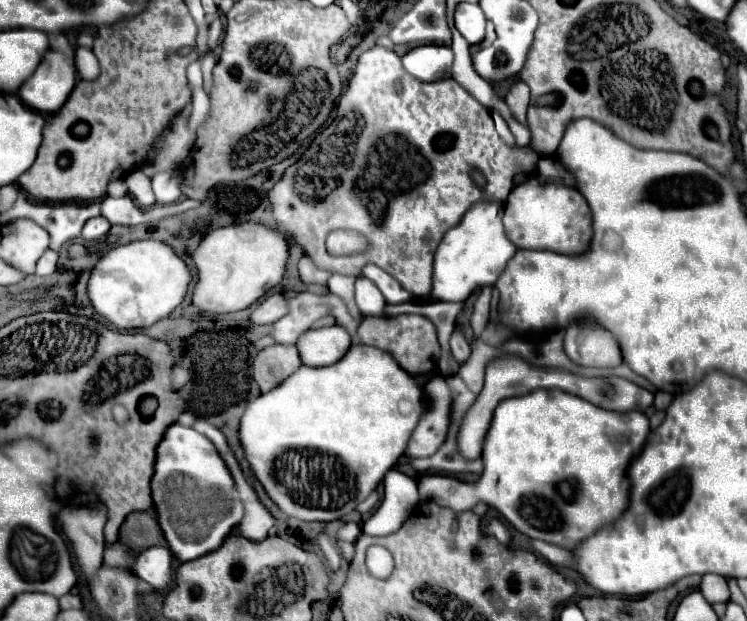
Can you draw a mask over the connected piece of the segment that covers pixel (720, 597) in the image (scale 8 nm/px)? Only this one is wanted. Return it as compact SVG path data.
M704 574L702 582L700 582L700 592L704 594L704 598L710 604L730 600L730 590L728 590L728 584L726 584L726 578L718 576L718 574Z

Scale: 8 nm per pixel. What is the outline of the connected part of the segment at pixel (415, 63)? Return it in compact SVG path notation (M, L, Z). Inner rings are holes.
M418 46L412 48L406 56L402 56L402 64L406 72L422 82L442 80L450 76L454 54L446 46Z

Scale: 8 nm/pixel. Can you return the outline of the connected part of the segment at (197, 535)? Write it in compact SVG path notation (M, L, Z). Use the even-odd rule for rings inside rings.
M180 424L168 426L156 446L150 490L154 510L158 514L158 526L170 552L180 562L194 560L216 550L244 514L242 502L234 490L234 480L212 442L196 430Z

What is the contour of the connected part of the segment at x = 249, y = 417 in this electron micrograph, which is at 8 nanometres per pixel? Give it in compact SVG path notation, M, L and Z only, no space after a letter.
M358 344L350 346L344 358L332 366L300 366L296 374L288 376L272 392L248 402L240 418L238 440L252 472L286 516L304 522L330 522L350 514L404 454L406 442L424 410L420 400L422 388L388 352Z

